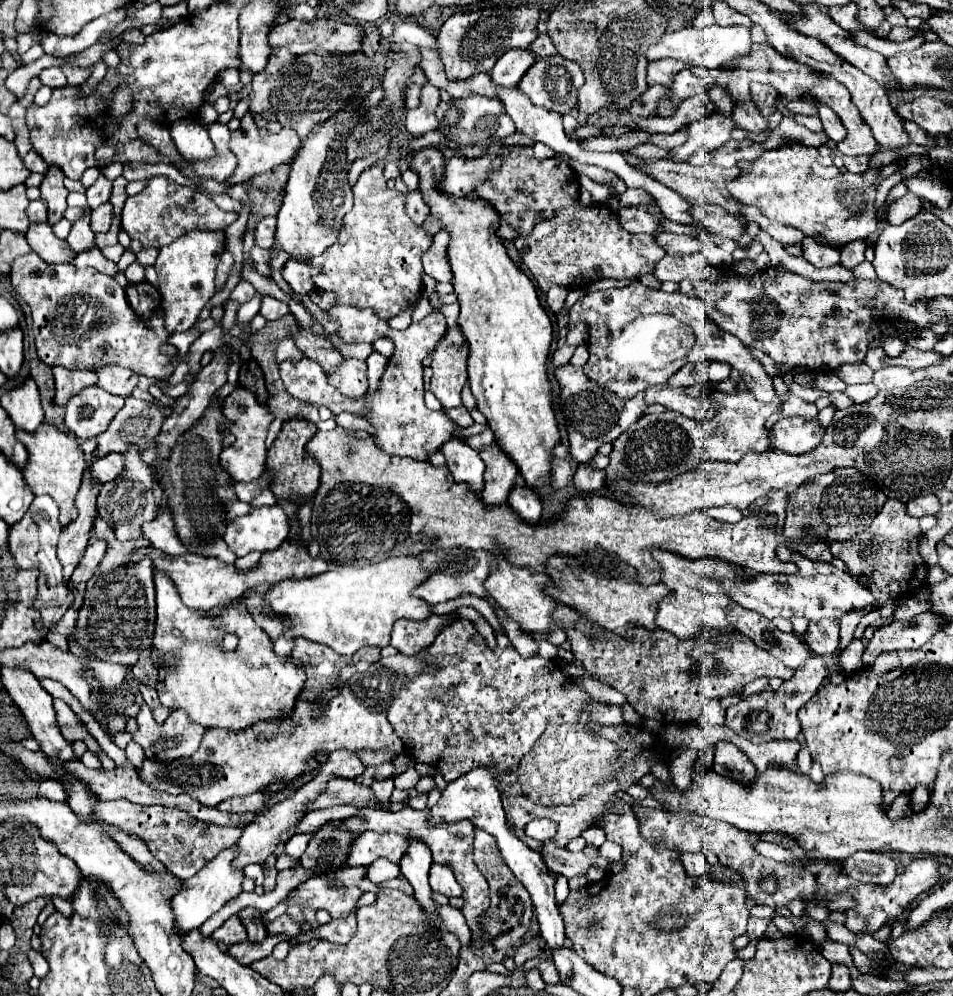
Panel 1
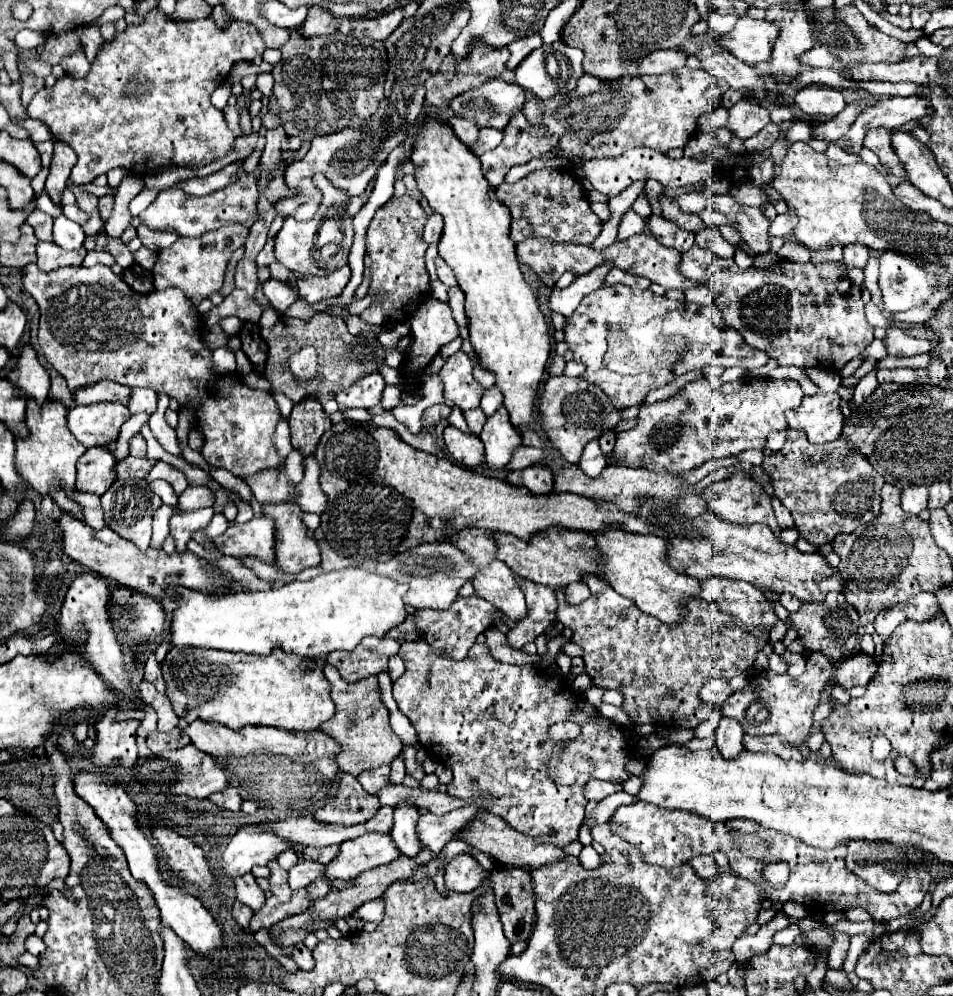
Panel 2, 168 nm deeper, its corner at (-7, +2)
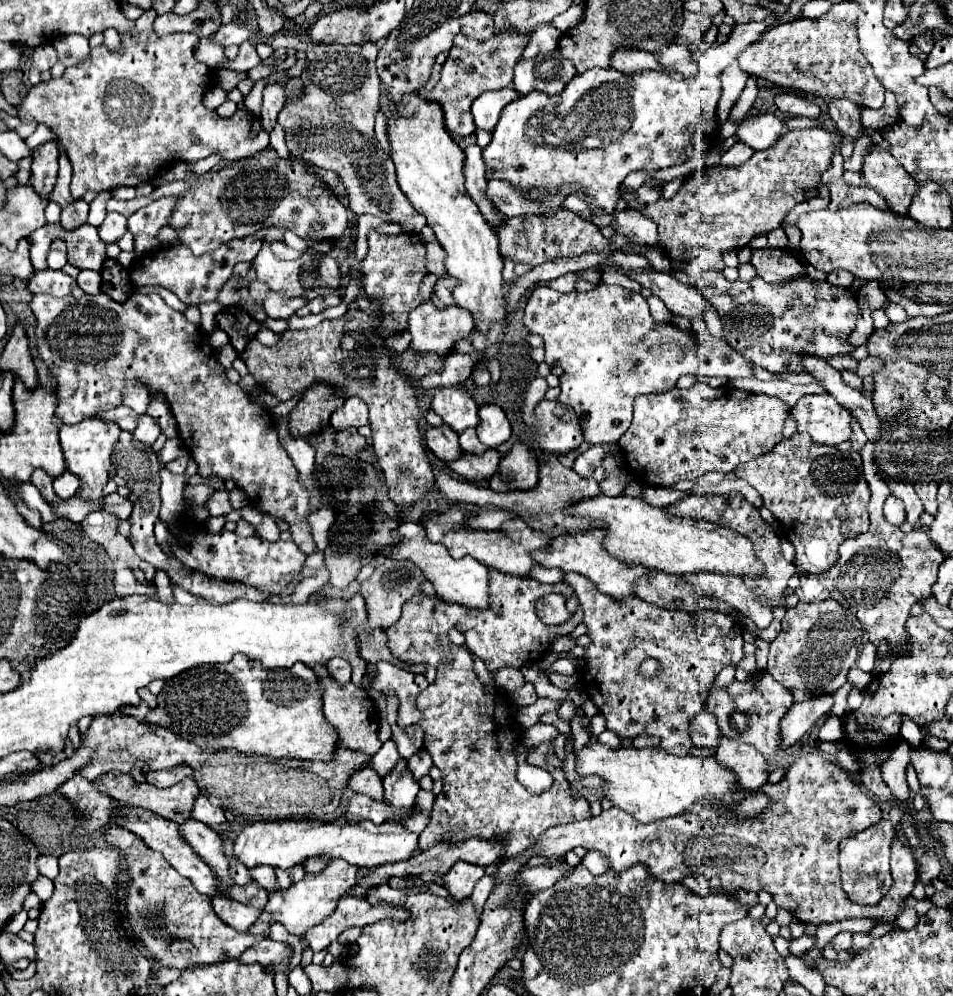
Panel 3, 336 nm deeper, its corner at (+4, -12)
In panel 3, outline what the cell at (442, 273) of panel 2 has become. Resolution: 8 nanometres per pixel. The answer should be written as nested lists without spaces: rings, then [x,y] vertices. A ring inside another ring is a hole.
[[[439,277],[439,279],[435,281],[435,285],[433,285],[433,291],[437,293],[437,297],[439,297],[445,305],[453,305],[453,295],[451,295],[453,283],[457,283],[457,279],[453,279],[453,277]]]

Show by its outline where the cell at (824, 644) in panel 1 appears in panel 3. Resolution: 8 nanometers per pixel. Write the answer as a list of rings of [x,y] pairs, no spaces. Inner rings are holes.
[[[827,599],[819,603],[799,603],[787,609],[781,621],[783,629],[769,645],[767,671],[785,687],[793,687],[795,701],[819,697],[823,693],[835,693],[847,681],[849,669],[857,661],[861,649],[861,623],[853,619],[845,607]]]

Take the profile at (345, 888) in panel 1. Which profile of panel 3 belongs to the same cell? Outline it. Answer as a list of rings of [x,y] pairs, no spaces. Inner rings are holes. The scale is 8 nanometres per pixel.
[[[111,827],[105,833],[105,841],[113,847],[117,847],[121,851],[121,855],[125,855],[127,859],[127,897],[125,897],[125,915],[123,915],[123,925],[131,931],[131,935],[135,939],[139,939],[145,949],[149,951],[151,957],[159,959],[161,965],[165,967],[179,967],[179,969],[187,969],[189,965],[195,963],[221,963],[221,961],[229,961],[235,959],[237,955],[241,955],[249,945],[257,943],[257,939],[261,937],[269,937],[269,931],[265,935],[255,935],[251,931],[247,933],[239,933],[233,927],[225,925],[213,911],[211,905],[211,897],[203,895],[195,889],[193,881],[179,875],[171,863],[167,863],[167,859],[163,855],[159,855],[157,851],[153,851],[151,847],[145,845],[145,841],[141,837],[137,837],[135,833],[123,829],[123,827]]]

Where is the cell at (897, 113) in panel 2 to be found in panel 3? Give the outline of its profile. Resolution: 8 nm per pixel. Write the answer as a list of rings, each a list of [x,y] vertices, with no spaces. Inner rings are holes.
[[[821,127],[787,131],[785,135],[781,135],[777,139],[777,143],[773,147],[769,147],[765,151],[755,151],[739,167],[715,165],[715,167],[703,167],[703,169],[695,171],[693,175],[689,175],[683,181],[679,193],[669,201],[659,199],[653,205],[641,207],[635,203],[635,193],[627,193],[627,195],[623,195],[623,199],[627,201],[627,205],[637,207],[645,217],[649,217],[657,223],[659,235],[661,235],[661,251],[675,261],[691,261],[693,255],[687,255],[687,253],[691,253],[699,247],[709,247],[709,249],[745,247],[745,245],[749,245],[749,241],[755,235],[769,233],[783,223],[787,213],[777,213],[777,211],[791,211],[795,205],[807,201],[807,191],[817,189],[821,173],[831,167],[831,163],[833,163],[831,159],[835,155],[835,151],[841,149],[841,141],[843,141],[841,135],[837,135],[833,131],[825,131]]]

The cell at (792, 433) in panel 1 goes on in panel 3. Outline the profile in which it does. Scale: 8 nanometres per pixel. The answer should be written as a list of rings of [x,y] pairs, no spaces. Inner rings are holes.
[[[805,395],[791,409],[797,433],[811,435],[815,445],[839,445],[851,437],[851,413],[831,395]]]

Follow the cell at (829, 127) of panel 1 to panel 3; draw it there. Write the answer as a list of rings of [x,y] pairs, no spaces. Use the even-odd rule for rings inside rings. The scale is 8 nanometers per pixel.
[[[779,95],[775,101],[777,101],[777,107],[785,115],[791,115],[791,117],[811,117],[811,119],[817,119],[821,115],[821,109],[813,101],[803,99],[803,97]]]

